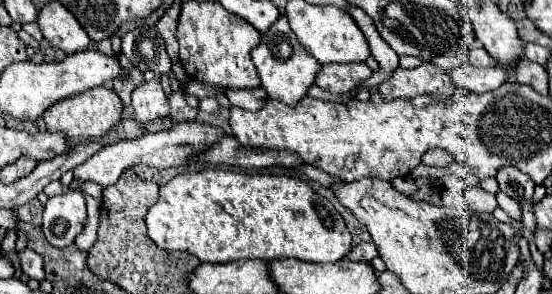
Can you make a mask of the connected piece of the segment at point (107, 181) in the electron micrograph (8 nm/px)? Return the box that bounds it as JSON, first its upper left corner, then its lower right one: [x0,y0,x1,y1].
[75,120,225,186]

